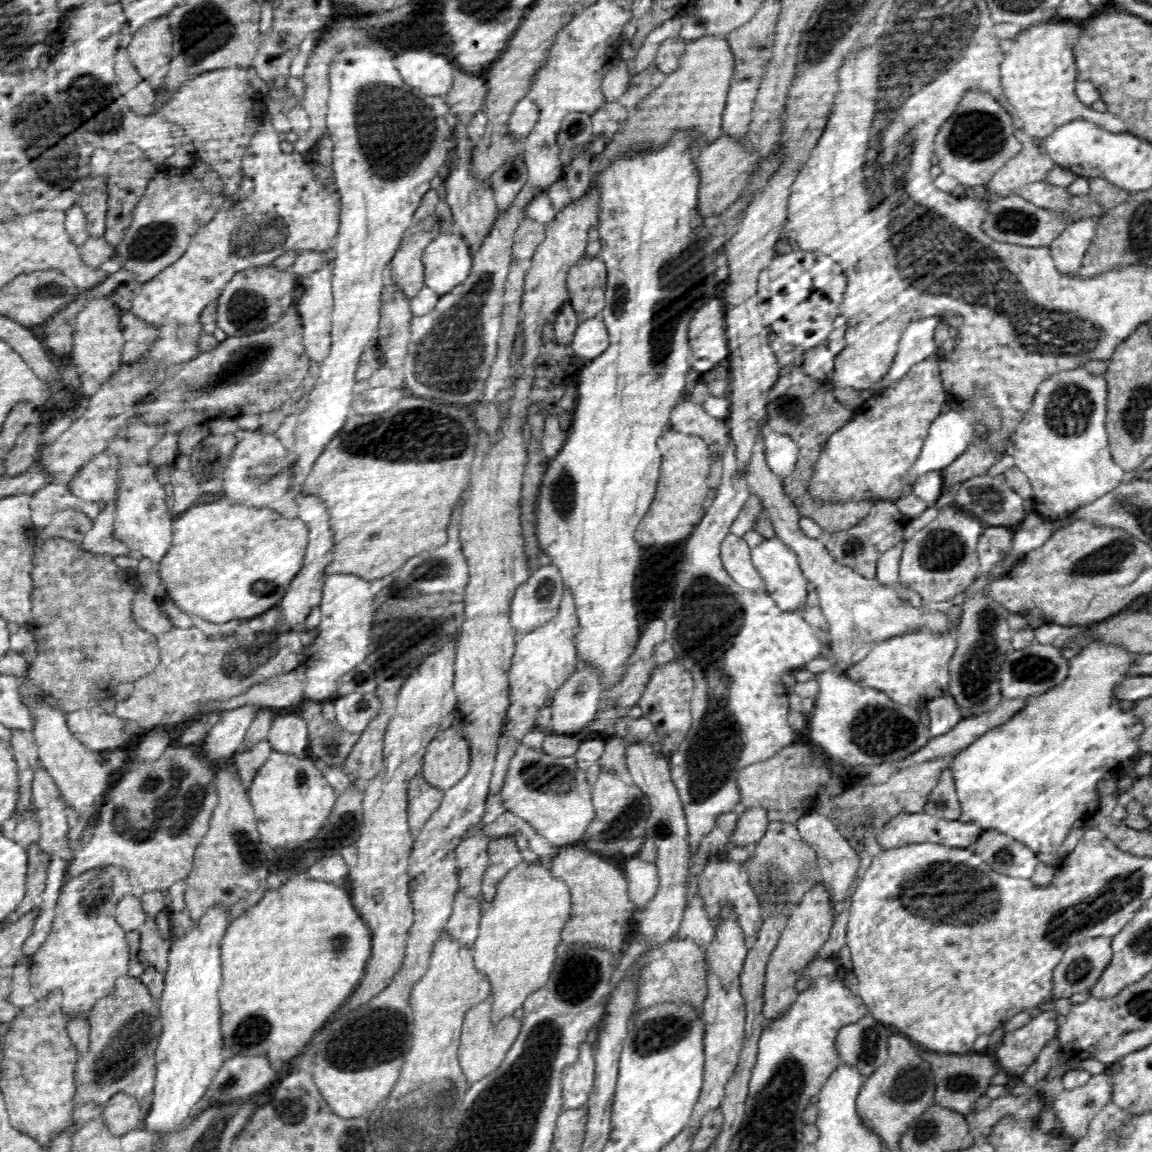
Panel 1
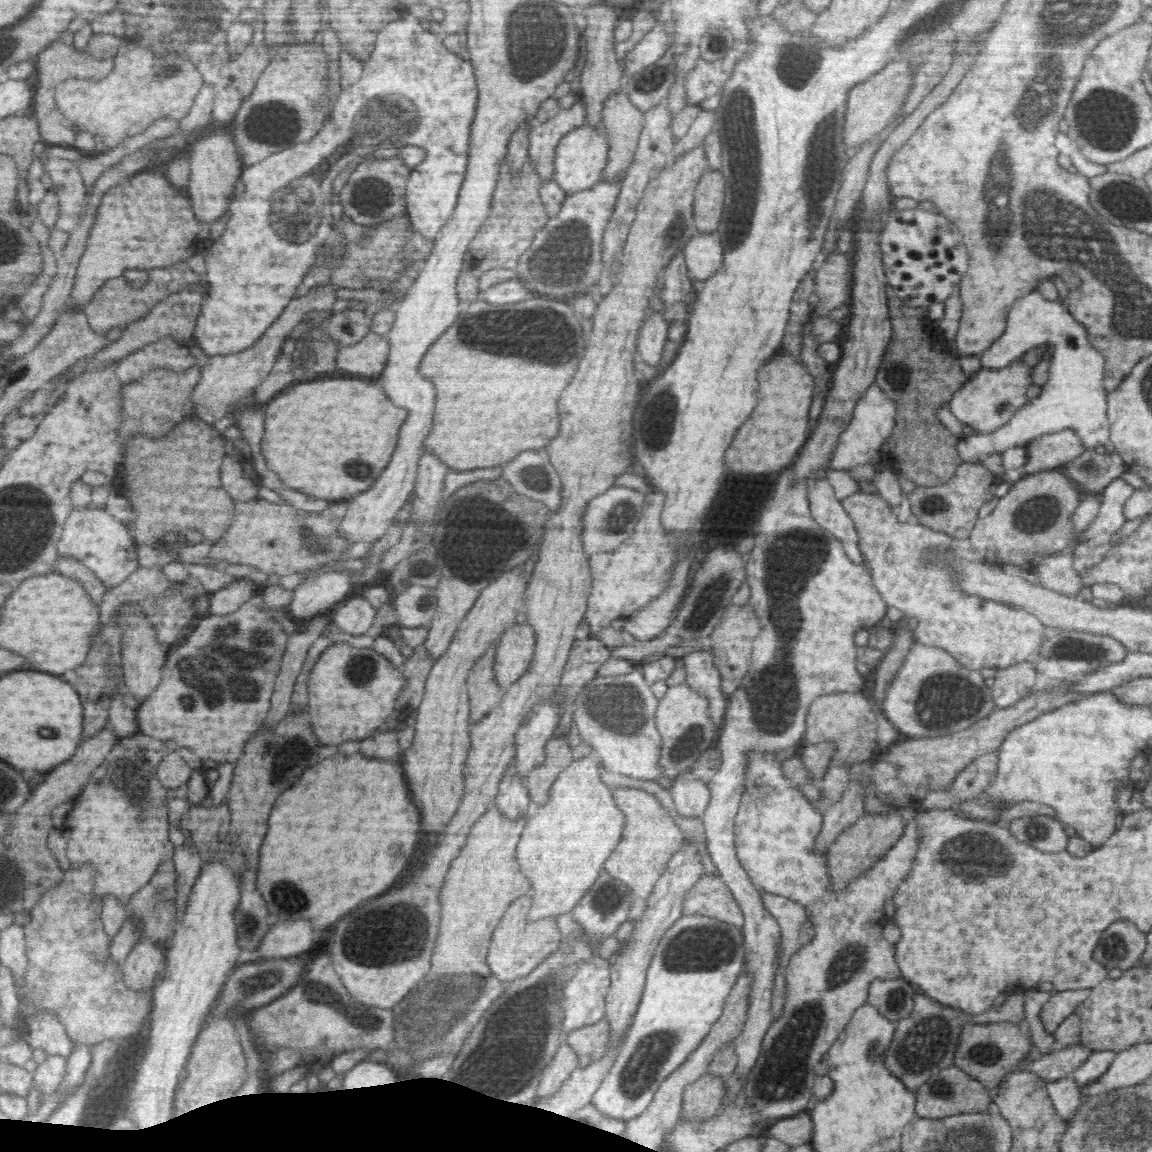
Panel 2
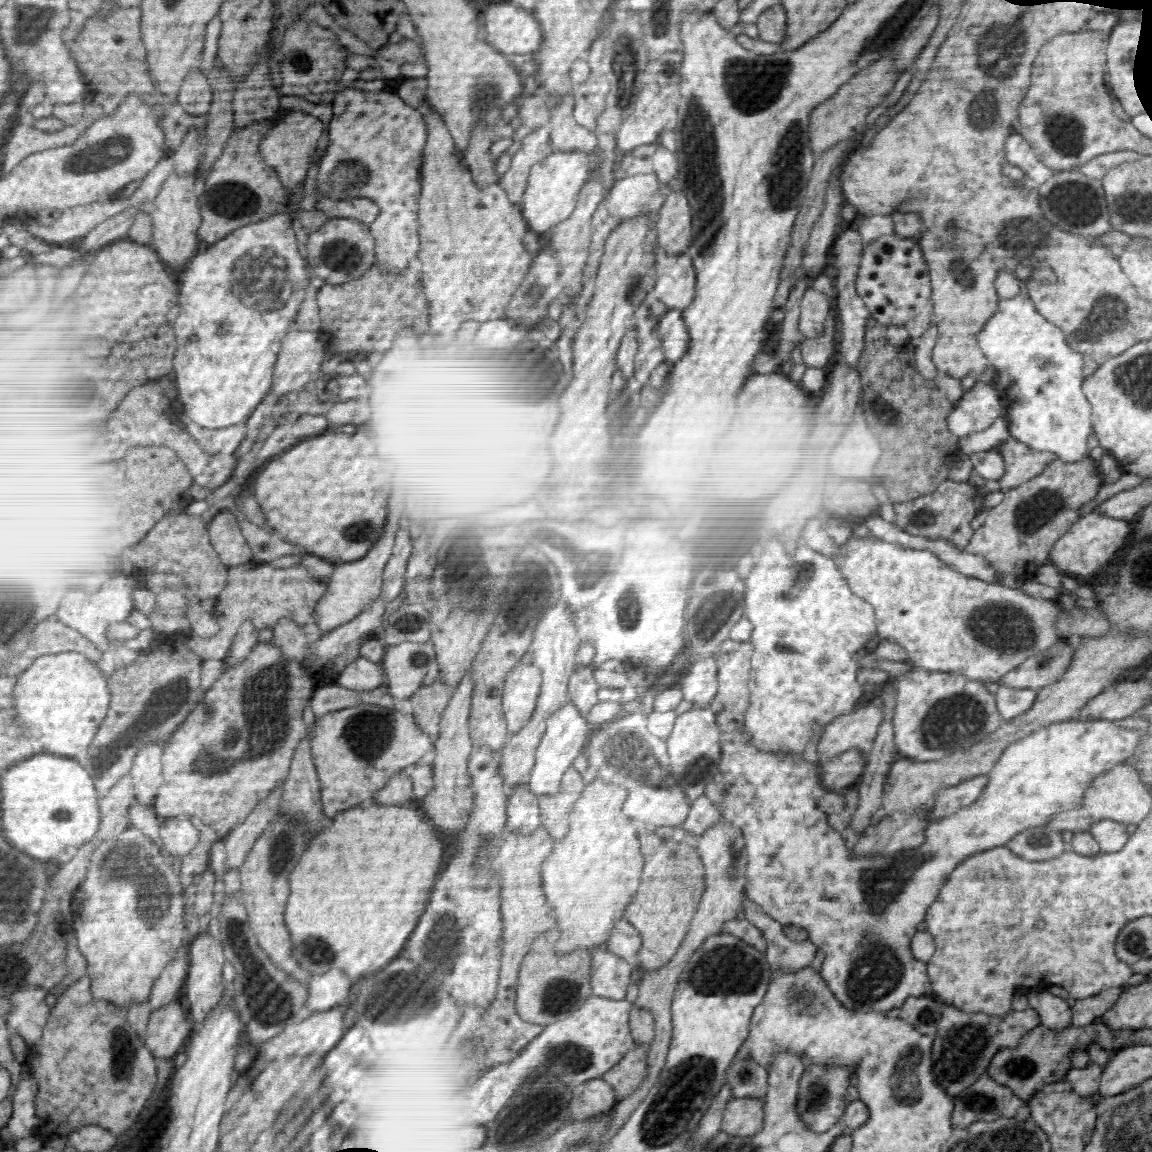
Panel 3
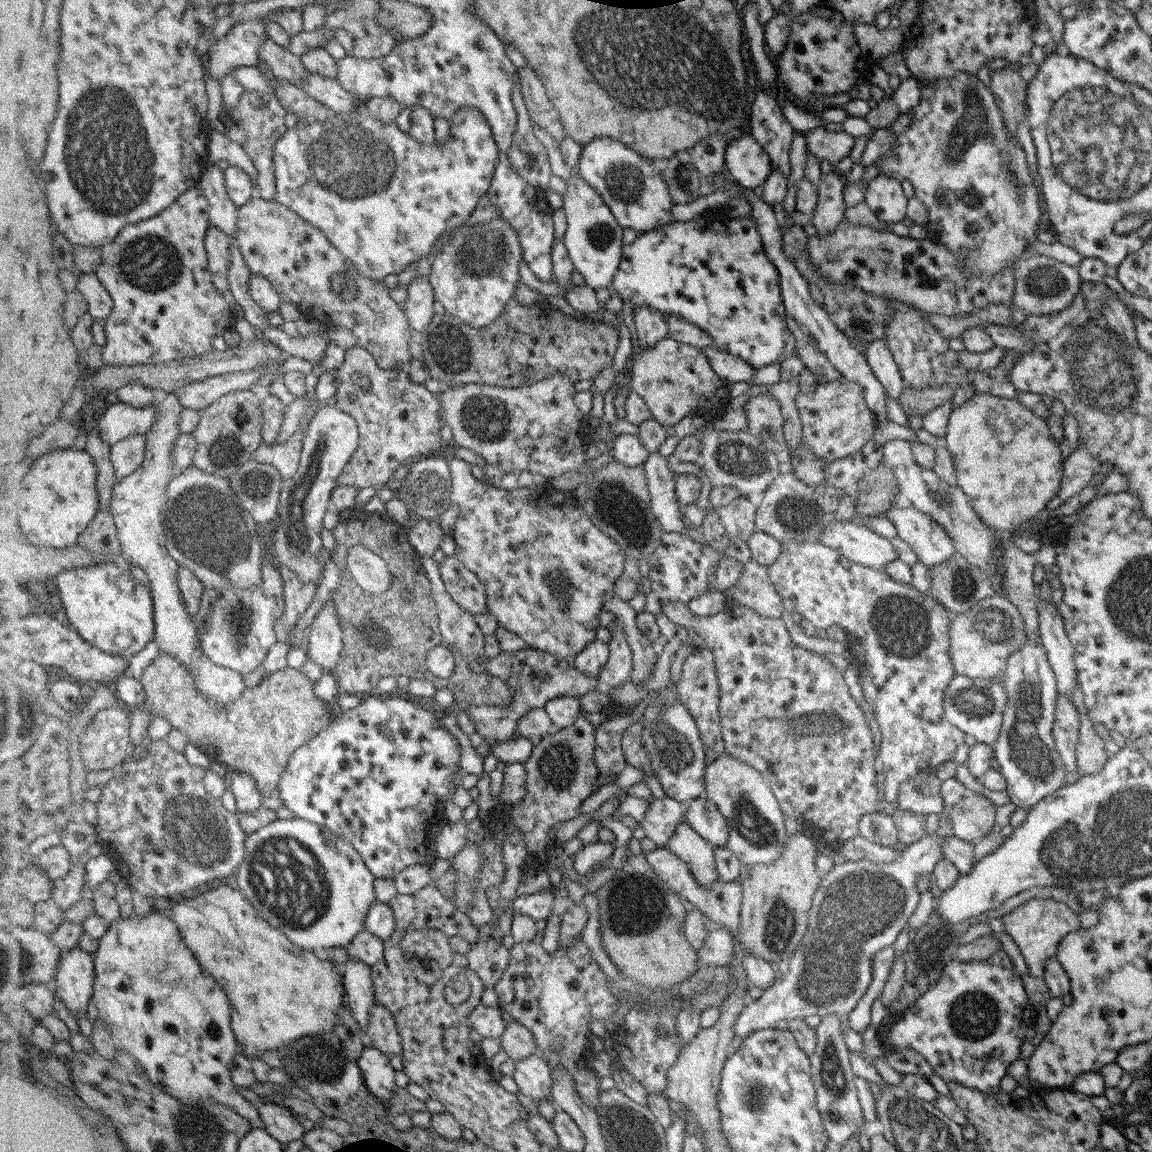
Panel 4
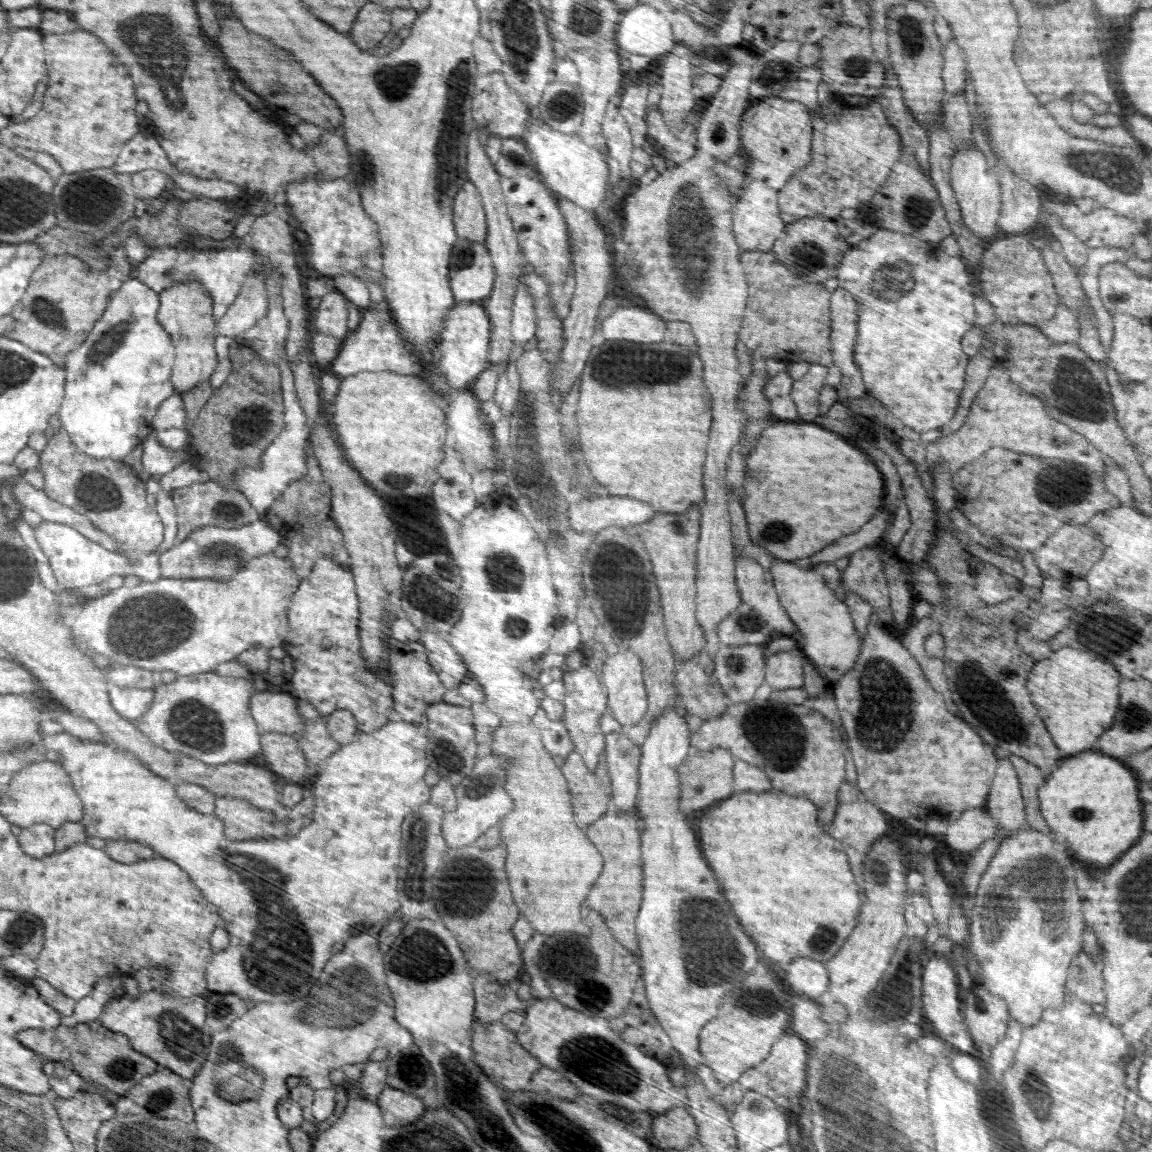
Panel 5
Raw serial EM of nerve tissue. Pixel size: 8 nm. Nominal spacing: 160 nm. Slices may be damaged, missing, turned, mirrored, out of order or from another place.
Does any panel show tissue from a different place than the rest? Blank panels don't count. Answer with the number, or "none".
4

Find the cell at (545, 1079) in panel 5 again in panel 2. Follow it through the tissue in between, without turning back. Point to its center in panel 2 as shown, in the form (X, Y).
(559, 1069)

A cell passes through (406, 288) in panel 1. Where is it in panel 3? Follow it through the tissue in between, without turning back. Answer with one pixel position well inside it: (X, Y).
(538, 145)

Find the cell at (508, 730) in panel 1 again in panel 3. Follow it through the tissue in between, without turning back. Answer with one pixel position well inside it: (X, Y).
(642, 616)

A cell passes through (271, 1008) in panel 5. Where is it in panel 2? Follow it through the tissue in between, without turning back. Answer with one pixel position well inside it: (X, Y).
(869, 1108)

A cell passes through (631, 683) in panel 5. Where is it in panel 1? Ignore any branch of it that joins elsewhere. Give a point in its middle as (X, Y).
(446, 760)

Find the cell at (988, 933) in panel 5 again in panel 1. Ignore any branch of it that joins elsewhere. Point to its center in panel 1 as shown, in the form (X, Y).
(86, 950)

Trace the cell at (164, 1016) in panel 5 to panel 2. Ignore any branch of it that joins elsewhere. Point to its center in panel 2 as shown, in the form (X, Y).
(925, 1044)

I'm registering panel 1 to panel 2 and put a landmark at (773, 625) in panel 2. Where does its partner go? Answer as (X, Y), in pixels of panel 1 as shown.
(706, 685)

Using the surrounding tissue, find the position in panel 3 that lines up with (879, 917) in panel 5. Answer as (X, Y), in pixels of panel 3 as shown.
(272, 917)

